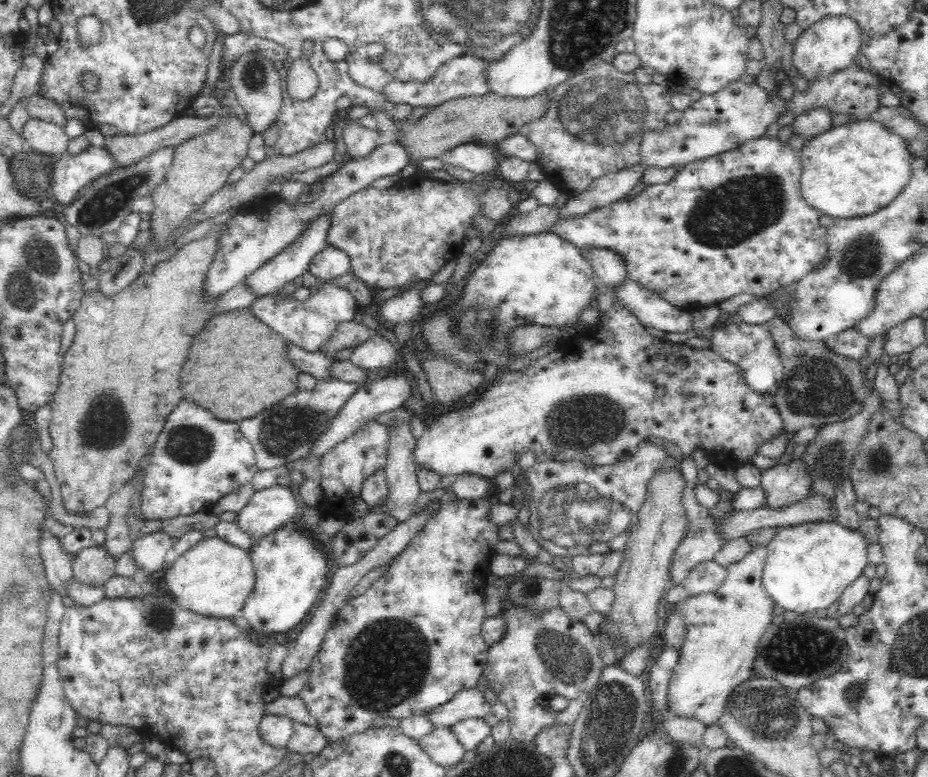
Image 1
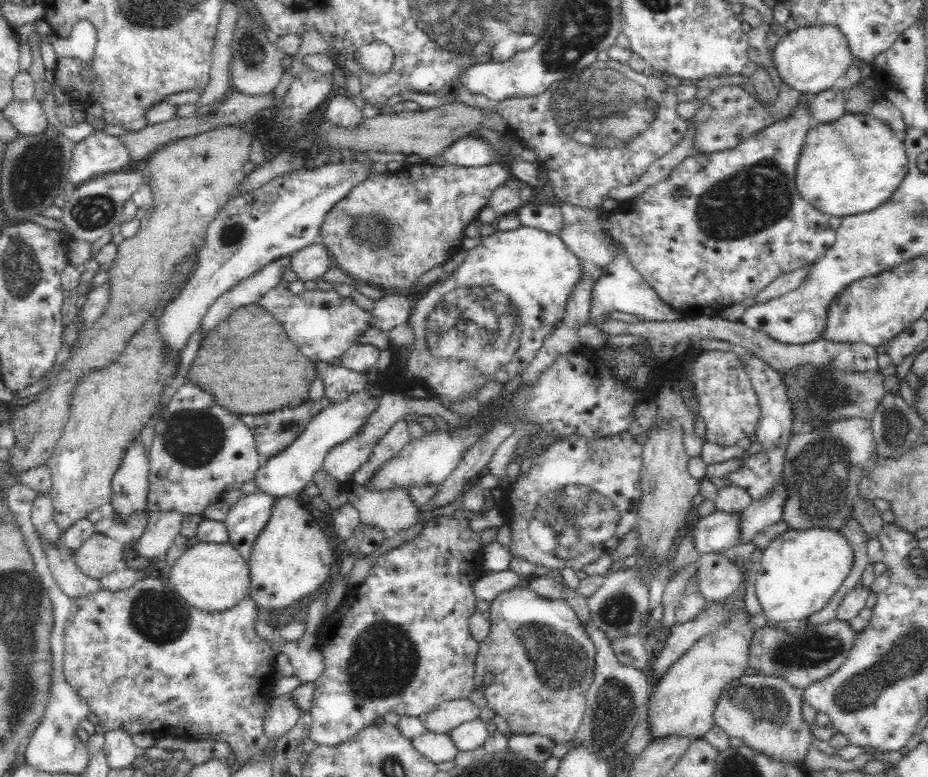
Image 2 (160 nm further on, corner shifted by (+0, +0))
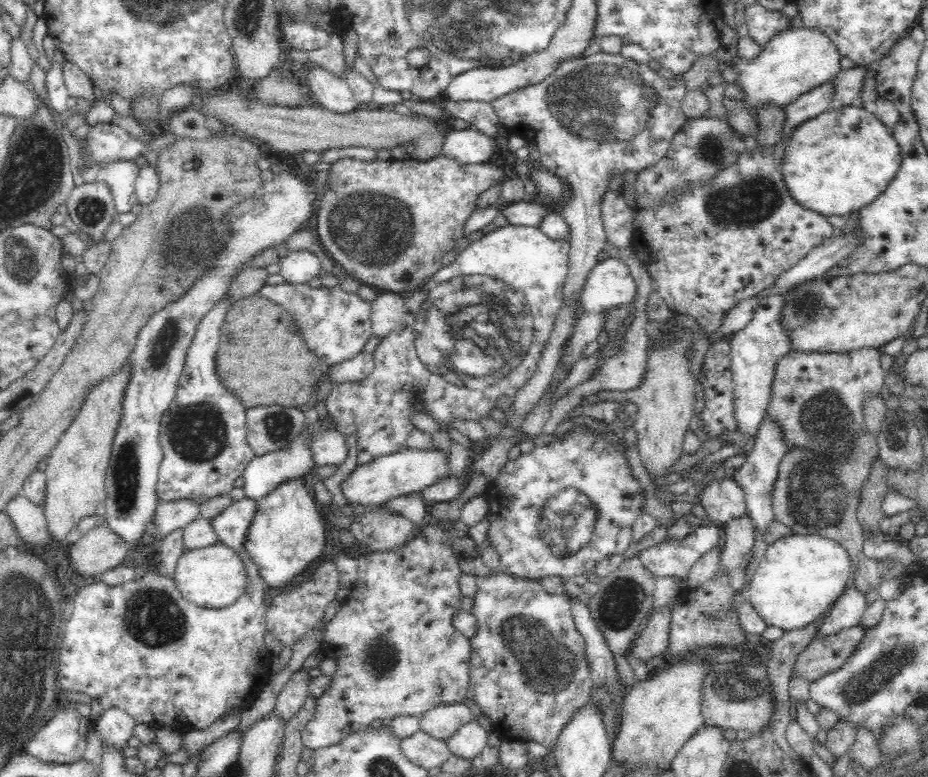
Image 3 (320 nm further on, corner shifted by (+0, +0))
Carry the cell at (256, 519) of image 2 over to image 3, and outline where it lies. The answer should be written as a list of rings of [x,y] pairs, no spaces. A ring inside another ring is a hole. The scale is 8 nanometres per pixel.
[[[243,497],[209,520],[219,543],[236,551],[249,566],[246,591],[230,606],[204,608],[188,602],[175,581],[164,576],[162,570],[156,567],[148,569],[142,578],[134,578],[119,586],[96,580],[74,593],[73,613],[70,620],[63,621],[64,638],[55,663],[57,686],[98,698],[103,708],[121,706],[136,723],[145,722],[153,729],[169,726],[180,733],[204,730],[226,710],[246,708],[271,676],[273,659],[265,642],[267,620],[264,594],[268,587],[258,568],[249,563],[249,555],[243,546],[256,512],[256,502]]]

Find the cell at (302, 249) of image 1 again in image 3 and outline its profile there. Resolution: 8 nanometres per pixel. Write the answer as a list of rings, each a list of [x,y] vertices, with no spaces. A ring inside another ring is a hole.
[[[222,298],[205,317],[201,318],[195,337],[185,356],[173,404],[162,415],[160,439],[164,456],[159,466],[157,480],[157,493],[160,501],[193,498],[200,505],[218,494],[228,494],[234,486],[234,480],[238,476],[242,476],[246,464],[255,456],[254,451],[246,442],[246,408],[230,390],[226,390],[222,386],[218,374],[216,374],[221,328],[224,316],[231,306],[231,302]]]

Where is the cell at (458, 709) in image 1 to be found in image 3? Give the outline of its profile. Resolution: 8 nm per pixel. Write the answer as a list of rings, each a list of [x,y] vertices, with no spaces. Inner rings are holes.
[[[460,702],[448,703],[422,713],[419,717],[419,730],[444,741],[450,738],[460,726],[470,721],[472,721],[472,714],[468,705]]]

